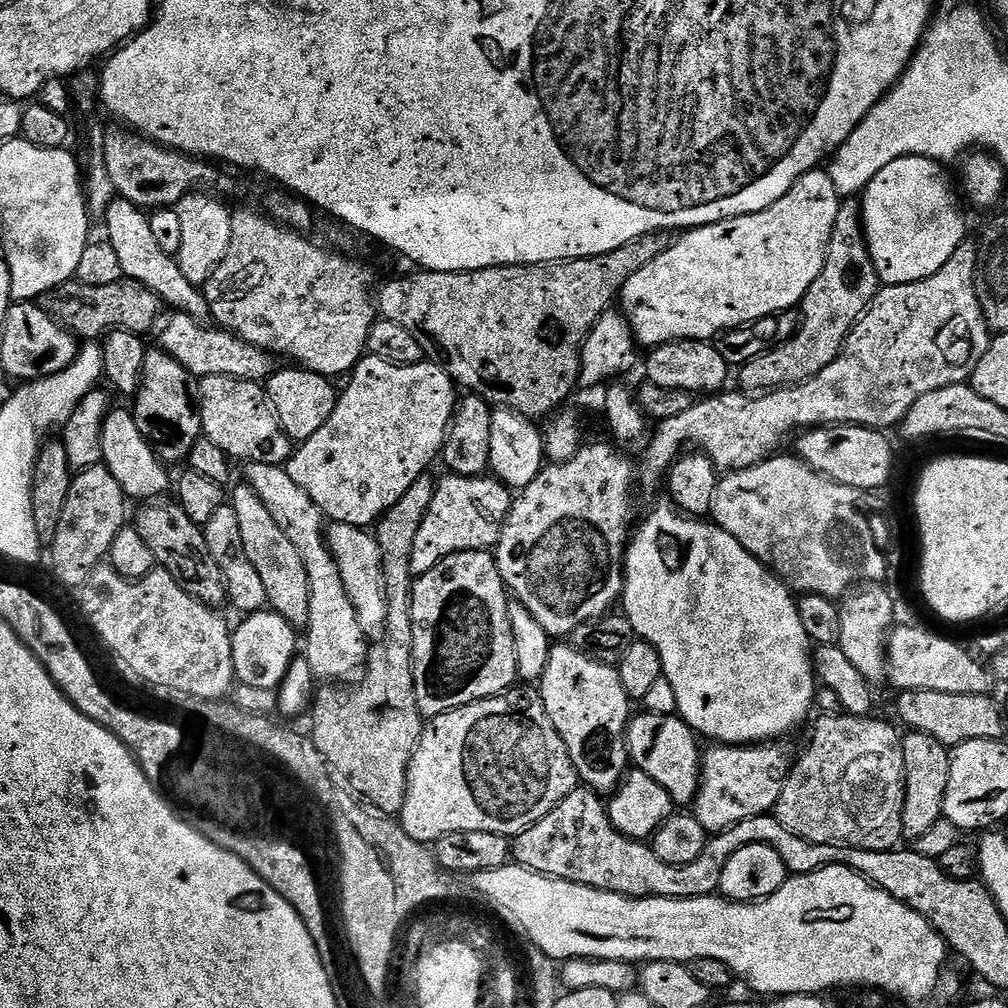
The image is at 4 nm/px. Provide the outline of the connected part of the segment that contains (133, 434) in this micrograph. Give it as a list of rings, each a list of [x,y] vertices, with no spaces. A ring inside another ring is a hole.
[[[113,407],[109,411],[106,422],[102,426],[102,454],[104,455],[103,464],[110,470],[110,474],[114,474],[118,486],[122,486],[125,497],[131,498],[133,501],[135,501],[134,499],[140,500],[136,502],[152,502],[163,497],[160,495],[167,488],[169,491],[169,469],[164,461],[158,459],[154,454],[154,450],[138,430],[131,411],[127,407]]]

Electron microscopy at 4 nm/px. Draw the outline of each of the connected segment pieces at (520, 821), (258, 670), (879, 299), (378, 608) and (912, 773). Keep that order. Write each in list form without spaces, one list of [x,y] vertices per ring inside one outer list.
[[[509,690],[488,700],[475,700],[473,704],[433,716],[425,723],[408,767],[404,805],[398,814],[398,822],[410,838],[425,846],[435,845],[446,834],[462,830],[486,830],[490,834],[515,838],[546,818],[566,794],[577,788],[576,767],[570,762],[566,742],[562,742],[546,714],[539,691],[516,691]]]
[[[271,610],[245,615],[240,625],[235,625],[232,634],[232,657],[237,681],[259,689],[279,689],[286,678],[288,667],[298,656],[297,629]]]
[[[965,242],[958,246],[958,250],[954,250],[950,262],[946,262],[946,266],[942,266],[942,270],[938,270],[938,274],[918,282],[889,284],[881,287],[880,291],[876,293],[876,297],[872,299],[872,305],[865,310],[864,315],[853,326],[851,334],[844,340],[838,358],[834,358],[834,362],[830,362],[824,370],[814,374],[808,380],[803,380],[801,384],[789,384],[783,388],[764,390],[759,394],[749,394],[744,390],[735,390],[736,392],[724,390],[719,394],[712,394],[701,399],[704,400],[701,404],[700,401],[693,402],[690,408],[683,411],[682,414],[666,418],[655,425],[656,433],[653,434],[652,441],[649,442],[648,449],[645,450],[644,457],[641,460],[631,460],[626,453],[619,452],[618,449],[611,448],[608,444],[592,444],[589,448],[588,445],[581,447],[572,460],[549,463],[544,466],[538,476],[513,499],[512,509],[504,523],[500,541],[494,549],[496,565],[504,579],[505,588],[515,599],[524,603],[526,610],[530,610],[530,614],[534,614],[534,618],[538,618],[542,630],[546,630],[549,636],[553,638],[571,637],[572,631],[578,625],[601,619],[615,609],[612,608],[615,604],[617,607],[624,591],[624,553],[630,539],[630,526],[635,525],[645,515],[646,509],[649,507],[648,499],[655,494],[656,487],[659,484],[661,487],[662,481],[665,479],[668,469],[675,463],[676,457],[681,455],[689,446],[698,446],[699,451],[704,452],[715,462],[717,469],[737,472],[743,468],[760,464],[770,456],[777,455],[781,451],[780,443],[788,435],[791,437],[797,430],[838,424],[856,424],[860,428],[889,430],[888,428],[894,427],[895,424],[897,427],[903,421],[904,415],[910,410],[910,406],[914,406],[914,402],[918,402],[918,398],[922,398],[922,394],[930,394],[930,390],[942,390],[946,386],[965,383],[971,377],[974,366],[980,361],[982,354],[986,354],[990,343],[990,329],[988,323],[984,320],[980,300],[976,297],[976,249],[977,245],[975,243]]]
[[[333,523],[327,529],[326,539],[328,547],[332,550],[332,559],[336,561],[338,570],[342,574],[346,594],[358,614],[358,622],[362,626],[365,637],[383,637],[388,631],[388,599],[384,597],[382,558],[375,535],[363,528]]]
[[[909,731],[903,737],[904,745],[902,754],[904,755],[904,805],[902,806],[902,830],[903,839],[914,842],[930,830],[930,826],[937,824],[944,814],[944,799],[946,798],[946,782],[950,782],[950,752],[944,747],[938,738],[930,738],[930,734],[925,732]]]

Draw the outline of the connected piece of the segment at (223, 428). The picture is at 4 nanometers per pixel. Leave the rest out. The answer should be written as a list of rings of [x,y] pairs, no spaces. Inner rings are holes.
[[[201,376],[198,380],[200,431],[217,444],[233,461],[287,465],[294,442],[282,430],[282,422],[268,400],[263,383],[229,376]]]

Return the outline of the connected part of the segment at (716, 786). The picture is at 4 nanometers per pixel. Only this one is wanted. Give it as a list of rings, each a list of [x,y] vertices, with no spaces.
[[[781,738],[775,742],[763,744],[722,744],[703,753],[700,761],[700,789],[696,791],[694,814],[698,822],[709,832],[715,834],[725,832],[730,826],[738,822],[746,822],[746,818],[754,818],[771,813],[776,807],[778,798],[782,794],[782,786],[786,782],[788,773],[794,763],[794,752],[788,745],[787,739]]]

